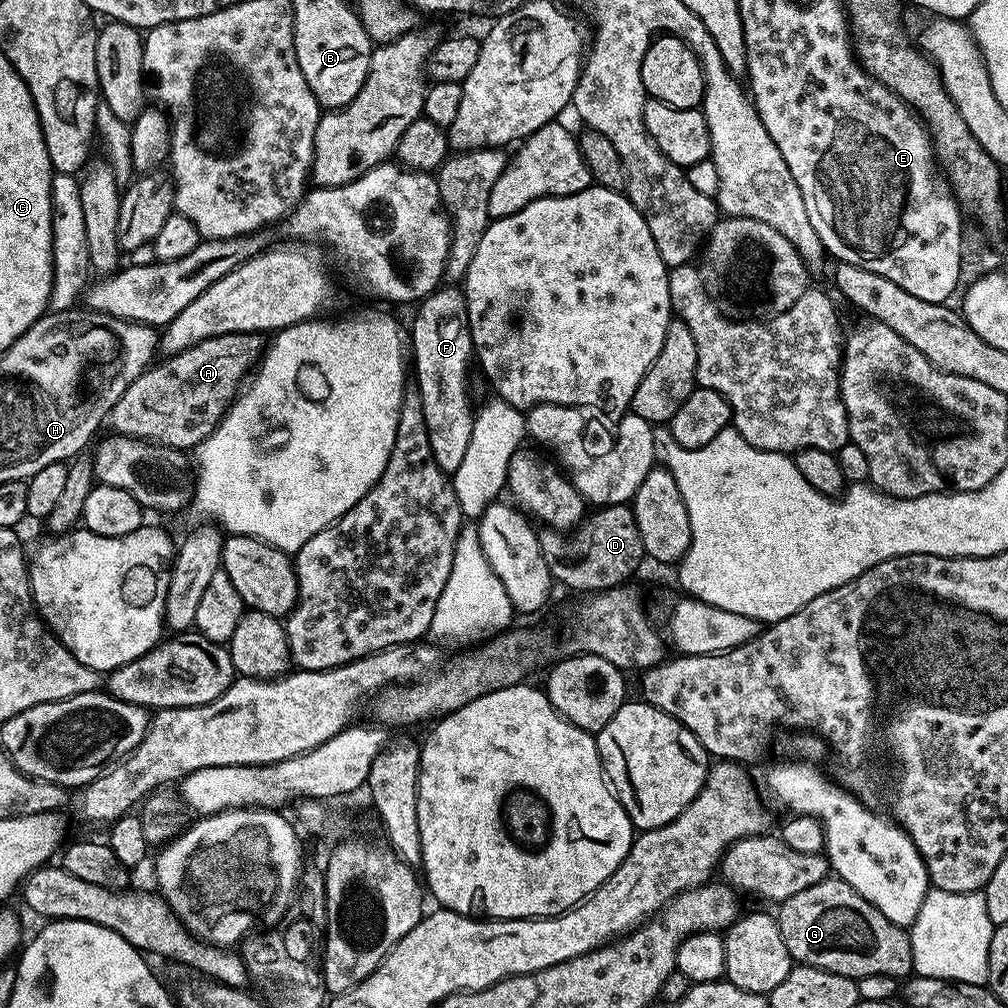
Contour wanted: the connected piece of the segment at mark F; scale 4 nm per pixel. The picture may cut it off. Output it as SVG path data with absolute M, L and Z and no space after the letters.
M441 286L419 301L416 310L412 320L412 344L410 340L410 360L416 363L414 385L421 394L422 414L426 418L426 434L430 434L434 462L451 474L462 466L466 446L470 446L474 419L474 407L468 397L468 367L474 364L468 307L459 287Z

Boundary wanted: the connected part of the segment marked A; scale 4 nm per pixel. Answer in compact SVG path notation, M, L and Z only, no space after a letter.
M231 332L225 336L206 338L176 353L175 356L161 359L161 364L153 363L145 368L138 378L134 378L134 382L126 386L122 398L114 402L112 413L107 418L107 423L112 424L111 431L118 436L129 436L134 440L150 440L167 448L195 449L196 445L201 444L216 429L221 418L228 413L228 407L241 391L242 381L257 367L265 347L266 340L263 335L255 332Z

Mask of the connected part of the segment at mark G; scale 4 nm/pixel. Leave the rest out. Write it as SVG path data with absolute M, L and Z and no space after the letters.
M826 878L822 882L818 882L806 890L802 890L800 893L794 894L790 898L786 898L779 905L779 908L778 923L780 925L780 933L782 934L782 942L786 942L786 950L792 955L793 961L795 961L796 964L809 964L815 968L830 970L830 974L849 976L851 980L854 981L861 980L863 976L869 976L870 974L890 974L897 978L904 978L913 971L911 938L909 933L905 931L905 929L898 927L894 922L890 922L890 918L886 918L886 914L882 914L870 902L866 902L866 898L859 896L858 893L842 879Z

